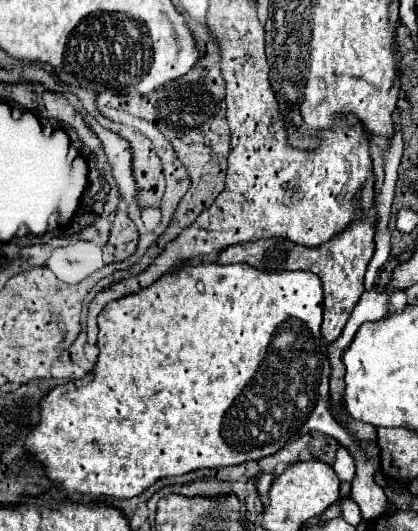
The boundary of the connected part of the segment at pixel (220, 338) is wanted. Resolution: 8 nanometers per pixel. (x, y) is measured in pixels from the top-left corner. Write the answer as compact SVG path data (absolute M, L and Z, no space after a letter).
M197 263L197 265L179 265L171 273L161 275L151 287L143 291L115 299L103 307L99 313L99 361L91 373L83 379L69 381L67 385L55 387L41 407L41 423L27 437L29 453L39 459L47 475L55 483L63 483L65 495L79 491L83 497L119 497L131 499L145 491L161 477L185 475L203 467L227 467L239 465L245 461L255 461L267 455L273 455L289 441L299 439L305 433L321 431L341 441L345 447L353 445L351 435L333 419L329 405L329 375L331 365L327 359L327 341L321 335L323 323L323 285L319 277L311 271L259 271L247 263L219 265L219 263Z

